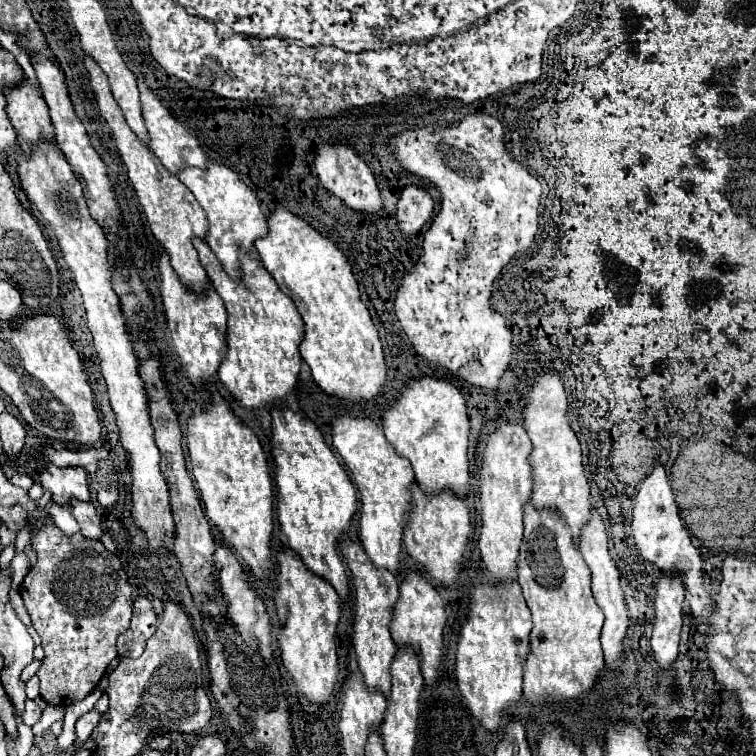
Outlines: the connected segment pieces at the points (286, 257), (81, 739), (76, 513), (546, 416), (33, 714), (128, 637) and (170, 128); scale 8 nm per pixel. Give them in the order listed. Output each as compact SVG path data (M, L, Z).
M284 208L268 218L268 236L254 246L280 290L294 302L304 320L300 354L312 370L314 382L330 396L348 402L370 402L382 394L388 368L378 330L360 300L358 282L344 254L310 224Z
M90 710L90 712L84 714L82 718L78 718L78 722L76 722L76 740L74 740L74 748L80 748L80 746L84 746L84 744L88 742L88 738L90 738L92 730L96 728L98 720L100 720L100 712L96 712L96 710Z
M70 500L70 512L78 520L80 532L82 532L84 538L90 538L90 540L100 540L102 538L102 534L104 534L102 532L102 522L100 522L100 516L98 516L92 502Z
M540 374L530 390L530 402L524 408L524 428L526 434L532 440L532 454L530 454L530 464L534 468L534 494L532 494L532 506L538 506L538 510L552 510L558 512L558 516L562 516L572 532L572 542L578 544L580 536L582 536L582 528L590 522L590 488L584 476L584 468L582 468L582 452L580 452L580 442L574 436L574 432L566 426L568 418L566 418L566 410L568 410L568 400L566 400L566 392L564 386L558 378L558 374Z
M26 700L26 710L22 714L22 722L26 726L34 726L40 720L40 716L42 716L42 710L38 708L38 704L34 700Z
M146 596L134 598L134 614L130 628L118 636L118 656L140 656L146 640L156 632L158 616Z
M138 80L138 88L140 88L140 100L142 100L142 112L144 112L144 120L146 120L146 128L150 132L150 150L160 158L160 162L164 164L164 168L178 176L184 168L194 166L194 168L202 168L206 170L208 164L208 156L204 154L204 150L200 148L198 142L188 140L188 130L184 130L184 126L180 126L178 122L174 122L172 114L166 112L166 108L158 102L158 98L142 84L142 80Z

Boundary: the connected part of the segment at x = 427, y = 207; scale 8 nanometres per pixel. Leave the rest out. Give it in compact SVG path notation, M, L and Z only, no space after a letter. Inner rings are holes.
M408 186L404 188L400 200L398 200L398 210L396 210L396 220L398 228L404 234L418 234L422 226L430 220L434 210L434 200L432 196L418 188L418 186Z

